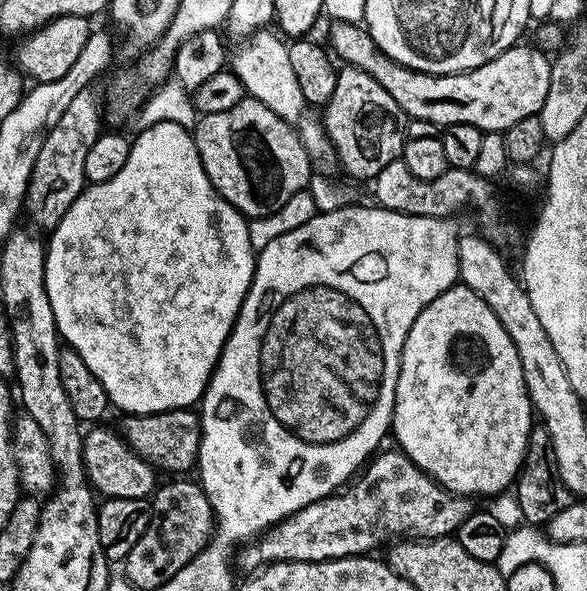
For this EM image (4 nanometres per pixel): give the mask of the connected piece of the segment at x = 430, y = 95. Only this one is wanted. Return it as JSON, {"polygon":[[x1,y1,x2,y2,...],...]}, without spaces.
{"polygon":[[533,45,523,46,513,46,472,71,458,71,455,75,430,75,424,71,414,72,414,118,436,123,440,129,458,123,477,125,486,133,489,131,507,131,509,125,517,125,517,121,521,121,525,117,538,115,539,110,545,105,545,97,549,93,552,60]]}

